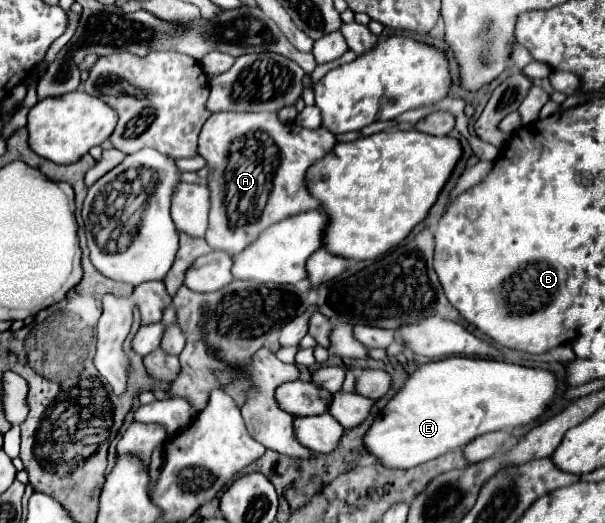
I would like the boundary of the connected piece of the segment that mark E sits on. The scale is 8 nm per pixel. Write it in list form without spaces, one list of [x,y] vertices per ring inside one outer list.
[[[448,357],[432,361],[416,369],[398,395],[384,407],[382,415],[372,423],[364,443],[368,451],[386,467],[408,469],[420,463],[432,461],[448,451],[462,449],[472,439],[492,433],[492,431],[510,431],[540,419],[546,409],[552,405],[558,393],[558,377],[548,369],[532,369],[506,361],[492,359],[472,359],[472,357]]]

